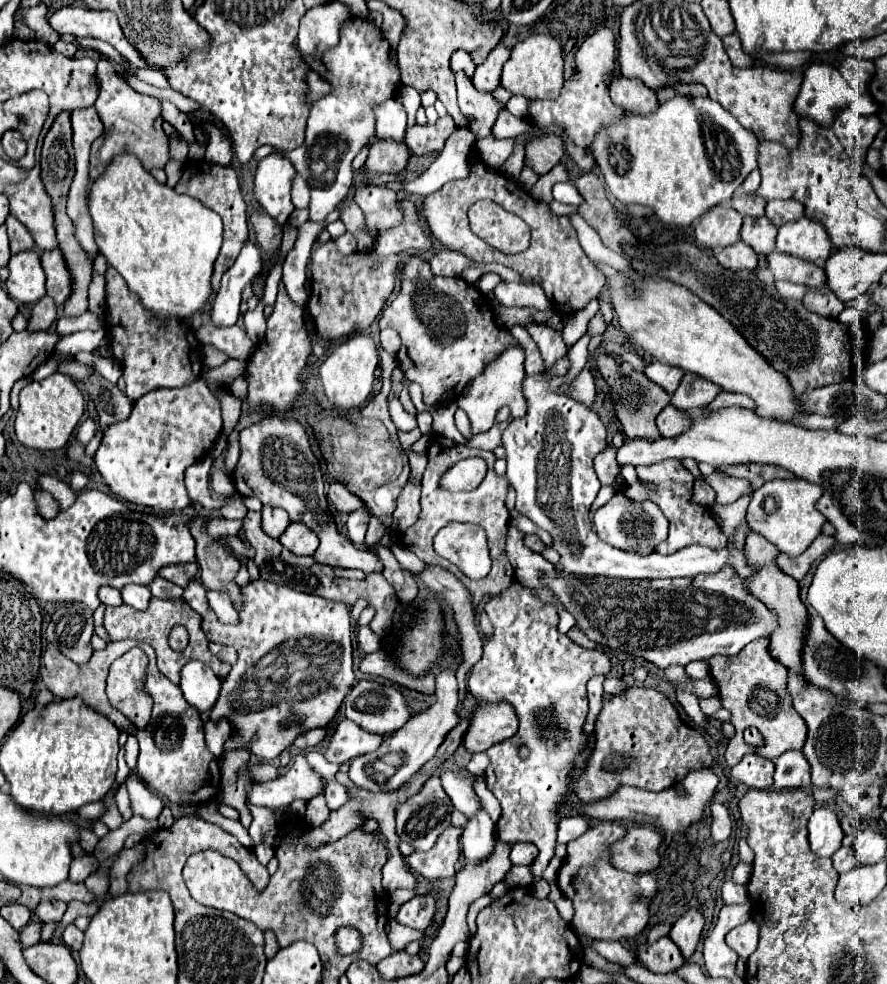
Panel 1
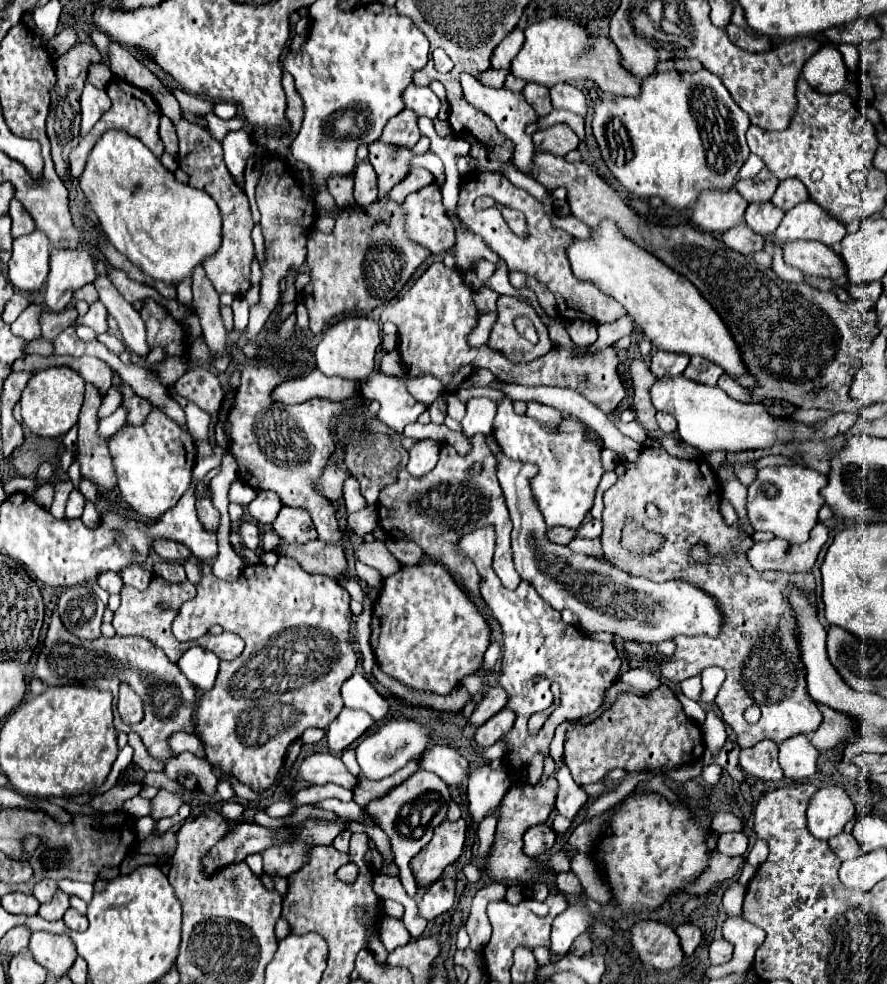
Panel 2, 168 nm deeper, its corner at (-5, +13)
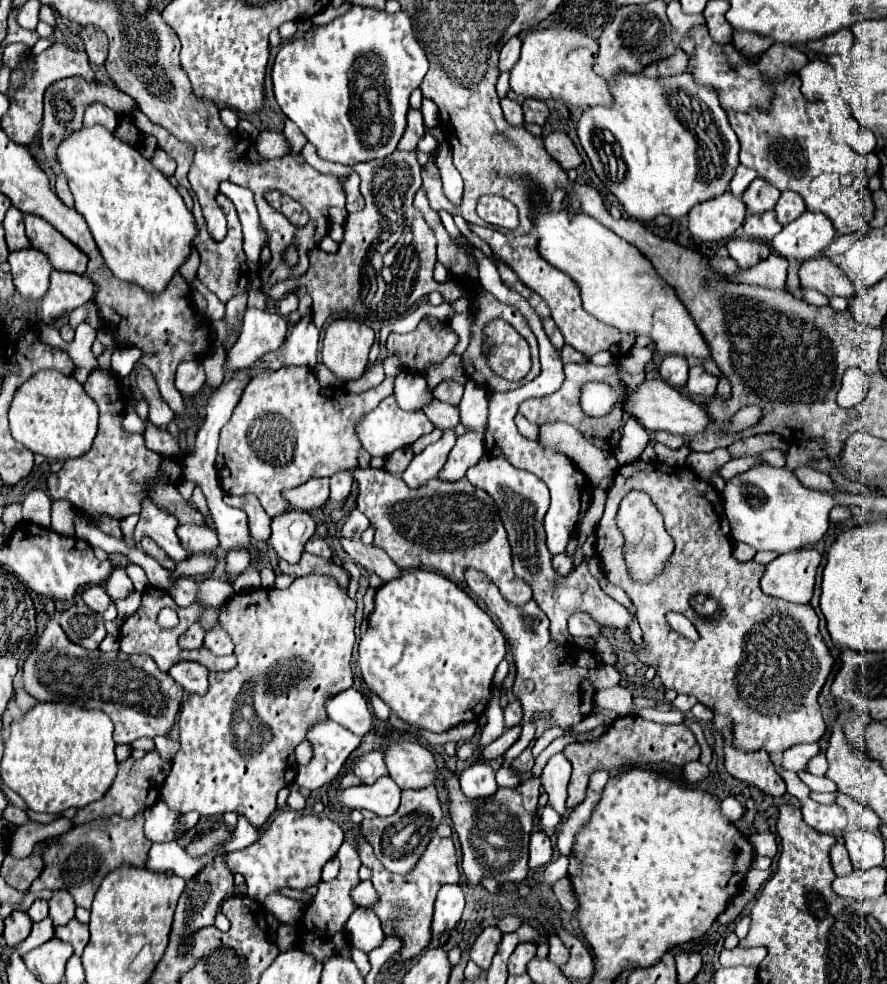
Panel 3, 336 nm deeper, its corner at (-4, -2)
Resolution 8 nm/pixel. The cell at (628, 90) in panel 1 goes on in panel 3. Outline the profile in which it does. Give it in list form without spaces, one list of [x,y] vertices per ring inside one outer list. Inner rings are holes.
[[[544,29],[524,37],[520,61],[510,71],[510,89],[526,99],[560,99],[576,107],[610,107],[614,97],[608,83],[594,73],[598,43],[574,29]]]

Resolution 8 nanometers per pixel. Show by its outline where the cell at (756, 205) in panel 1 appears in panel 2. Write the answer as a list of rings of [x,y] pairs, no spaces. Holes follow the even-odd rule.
[[[763,168],[757,176],[747,178],[747,180],[739,180],[735,184],[735,190],[747,202],[767,202],[775,194],[777,186],[779,186],[779,180],[767,168]]]

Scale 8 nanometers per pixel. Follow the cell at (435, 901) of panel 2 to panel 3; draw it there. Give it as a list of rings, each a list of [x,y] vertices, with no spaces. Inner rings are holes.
[[[444,885],[438,891],[438,899],[434,905],[434,917],[432,917],[432,933],[444,933],[456,927],[460,921],[464,909],[464,893],[460,885]]]

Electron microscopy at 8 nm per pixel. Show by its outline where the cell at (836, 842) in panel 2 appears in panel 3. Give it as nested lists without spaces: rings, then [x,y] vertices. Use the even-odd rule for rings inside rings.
[[[834,845],[830,849],[830,861],[832,861],[832,869],[838,877],[848,875],[852,871],[852,863],[848,859],[848,851],[844,845]]]

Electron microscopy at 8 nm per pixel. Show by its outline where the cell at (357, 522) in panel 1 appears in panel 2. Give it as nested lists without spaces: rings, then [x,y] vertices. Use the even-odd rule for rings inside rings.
[[[347,476],[345,484],[343,484],[343,500],[345,500],[347,512],[355,512],[355,510],[361,510],[367,506],[365,498],[359,492],[359,484],[353,476]]]

